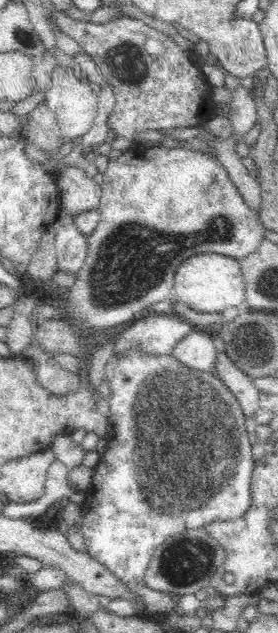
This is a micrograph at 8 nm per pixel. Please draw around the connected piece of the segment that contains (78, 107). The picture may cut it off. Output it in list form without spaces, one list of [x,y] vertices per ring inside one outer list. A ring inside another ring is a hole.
[[[57,66],[52,70],[51,82],[46,89],[46,106],[50,110],[56,120],[61,120],[61,126],[65,126],[65,130],[69,126],[75,128],[75,136],[85,134],[97,116],[98,96],[93,93],[90,87],[90,80],[83,75],[83,79],[77,79],[72,70],[63,70],[63,67]]]

